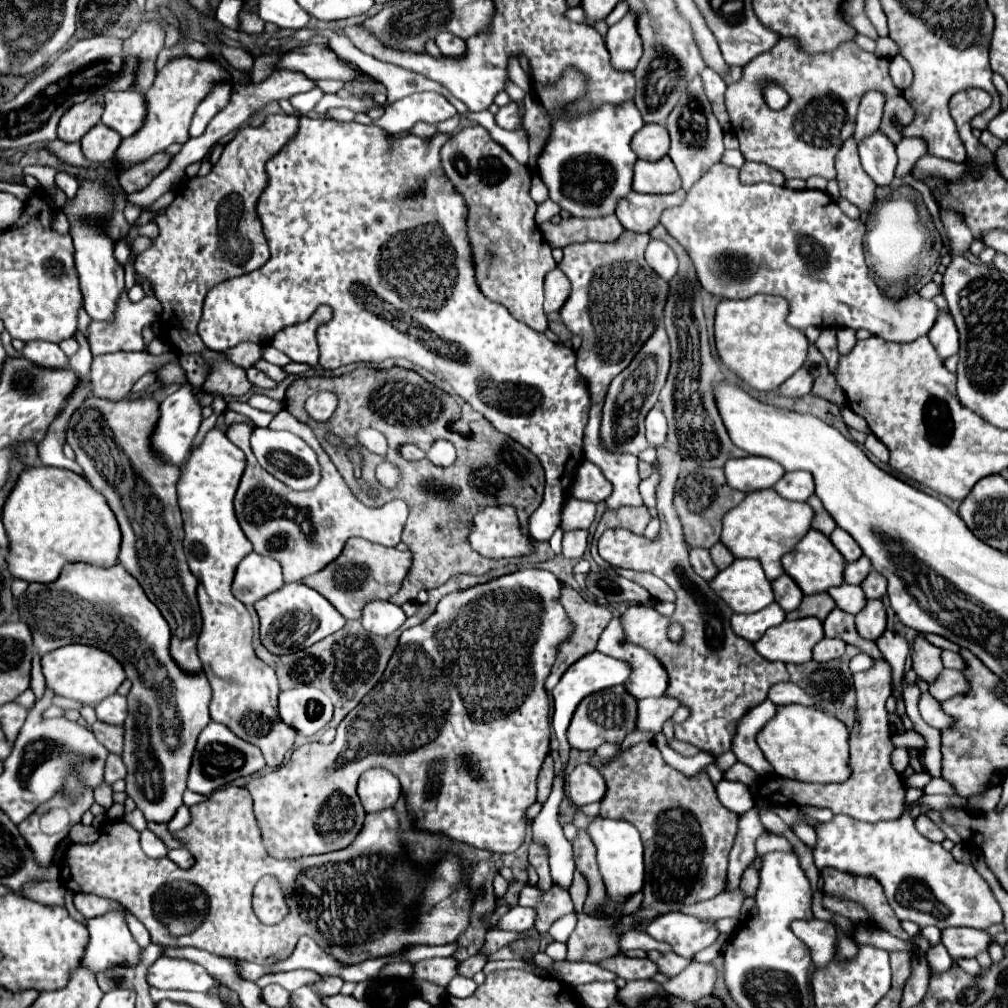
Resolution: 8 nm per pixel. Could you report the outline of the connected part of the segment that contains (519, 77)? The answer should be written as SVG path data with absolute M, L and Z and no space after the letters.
M511 57L507 67L507 73L509 75L509 79L521 89L526 92L531 89L528 76L523 71L517 58Z

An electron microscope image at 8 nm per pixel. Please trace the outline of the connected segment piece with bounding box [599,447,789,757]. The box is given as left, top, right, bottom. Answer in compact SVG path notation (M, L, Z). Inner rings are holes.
M665 447L657 449L657 455L661 461L659 473L663 477L661 485L657 487L657 511L661 519L659 539L647 541L645 537L637 537L631 531L607 529L599 539L599 555L613 567L651 571L675 591L677 609L673 617L663 617L655 609L645 609L639 605L629 607L625 615L621 615L621 619L625 621L625 635L629 637L629 641L647 647L661 661L661 665L669 673L669 689L665 693L679 699L681 705L687 705L691 709L689 719L681 725L675 725L675 737L719 757L721 753L731 749L741 717L755 705L763 703L775 683L789 681L789 673L785 669L785 663L767 661L755 651L753 643L733 633L729 623L733 609L729 609L729 605L713 593L709 581L701 579L693 571L683 527L673 509L673 491L681 467L681 457ZM673 621L681 623L685 629L685 635L679 643L673 643L667 637L669 623Z

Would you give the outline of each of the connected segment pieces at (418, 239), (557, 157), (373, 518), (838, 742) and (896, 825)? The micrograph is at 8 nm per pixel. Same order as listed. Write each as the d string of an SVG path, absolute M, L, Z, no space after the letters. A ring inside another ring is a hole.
M301 117L297 133L265 165L269 179L267 179L265 191L259 197L257 215L261 219L263 233L265 233L267 243L269 243L271 257L261 269L257 269L249 275L227 279L223 283L215 285L207 293L205 303L203 303L203 317L201 317L201 323L197 327L197 333L209 349L219 351L219 353L223 353L223 351L227 351L227 349L231 349L243 341L265 345L273 339L273 335L277 331L309 319L317 311L319 305L329 305L333 309L333 317L331 317L331 321L327 321L325 325L321 325L317 329L317 341L319 341L319 349L321 349L319 365L323 369L337 369L341 365L359 363L359 361L381 363L389 357L403 357L403 359L427 369L435 377L447 381L455 389L455 393L459 397L463 397L475 411L485 415L485 419L489 419L497 431L501 431L503 435L509 435L511 439L515 439L517 443L521 443L523 447L527 447L531 453L535 453L539 457L539 461L545 469L547 483L545 483L543 503L539 505L539 509L529 519L529 535L535 541L547 541L547 539L551 539L553 531L561 525L561 511L569 499L567 489L571 487L575 471L583 461L581 459L583 457L583 429L585 429L587 417L589 417L589 391L587 391L587 385L581 383L579 373L575 369L575 351L573 349L559 345L559 343L553 343L547 339L545 333L533 331L525 323L513 319L501 303L491 301L477 287L473 253L471 253L471 243L469 243L469 235L467 235L467 201L455 189L455 185L449 181L449 177L443 173L443 167L441 167L439 151L447 139L449 139L449 135L441 135L441 133L437 133L431 141L423 141L411 133L407 137L395 139L385 129L381 129L377 125L361 125L357 121L351 121L351 123L317 121L317 119Z
M567 69L555 87L535 87L539 101L553 117L549 143L537 159L539 175L549 189L549 197L575 217L601 217L615 213L615 205L631 191L633 165L637 155L631 151L631 137L645 125L633 101L629 105L603 105L597 113L563 119L561 109L585 91L585 75Z
M281 411L271 421L271 429L287 429L301 439L305 439L317 455L321 457L321 469L323 477L321 483L311 491L291 491L291 489L277 489L277 479L269 473L263 473L261 465L257 463L251 447L249 447L249 435L251 429L245 423L233 425L227 431L227 437L241 447L247 455L247 469L241 477L237 495L235 495L235 513L237 521L245 533L245 537L253 543L253 549L261 555L269 555L277 559L283 567L285 583L301 581L323 567L327 567L333 559L337 559L343 551L343 545L349 537L361 535L367 537L373 543L381 543L387 547L395 547L401 541L401 531L407 521L407 505L403 501L391 501L383 507L367 507L361 503L347 483L343 481L341 473L325 453L325 449L319 445L313 429L301 421L297 421L291 413Z
M779 705L777 717L771 719L757 735L757 743L765 759L773 765L775 775L797 779L803 783L843 783L849 779L849 731L837 721L815 707Z
M907 813L899 819L881 823L865 823L847 815L835 815L831 821L819 823L815 833L817 845L813 849L813 859L817 869L831 867L859 877L875 877L899 919L913 921L919 927L935 925L939 929L989 929L1003 921L1003 911L991 887L975 867L955 861L941 843L925 839Z

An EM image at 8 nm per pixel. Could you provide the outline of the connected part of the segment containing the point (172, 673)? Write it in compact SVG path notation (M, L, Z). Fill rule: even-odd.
M69 563L61 571L61 577L49 585L31 583L29 589L17 599L17 609L21 621L25 621L33 633L35 649L39 655L45 655L53 649L59 649L69 643L83 643L105 649L121 661L131 679L133 687L127 695L129 715L125 719L125 751L123 761L129 769L125 793L133 797L137 807L145 813L147 821L169 823L175 811L183 805L183 791L187 789L187 775L191 767L191 757L199 733L205 729L209 719L209 701L211 687L203 673L185 675L177 669L175 661L169 655L171 631L159 609L147 599L139 581L123 569L121 563L113 567L95 567L89 563Z

